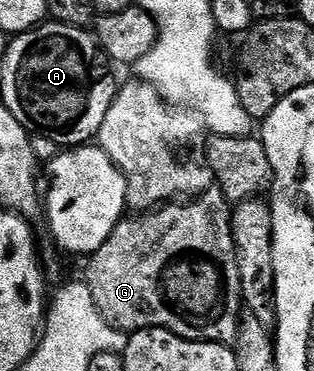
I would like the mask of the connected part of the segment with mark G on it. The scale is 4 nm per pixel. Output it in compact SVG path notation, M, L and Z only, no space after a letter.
M213 185L207 191L203 191L201 195L189 198L187 201L169 201L151 211L145 211L132 217L136 219L131 219L131 217L121 219L120 224L114 229L114 233L110 237L106 237L106 241L102 241L99 249L93 251L87 260L87 263L89 263L86 282L94 297L94 303L98 305L98 309L106 322L111 327L116 328L116 330L125 333L157 327L158 329L166 329L183 339L201 339L203 343L235 344L242 326L242 320L240 320L242 296L240 285L236 278L236 274L238 273L236 247L230 241L232 237L232 209L233 204L229 203L227 197L220 191L219 187Z

